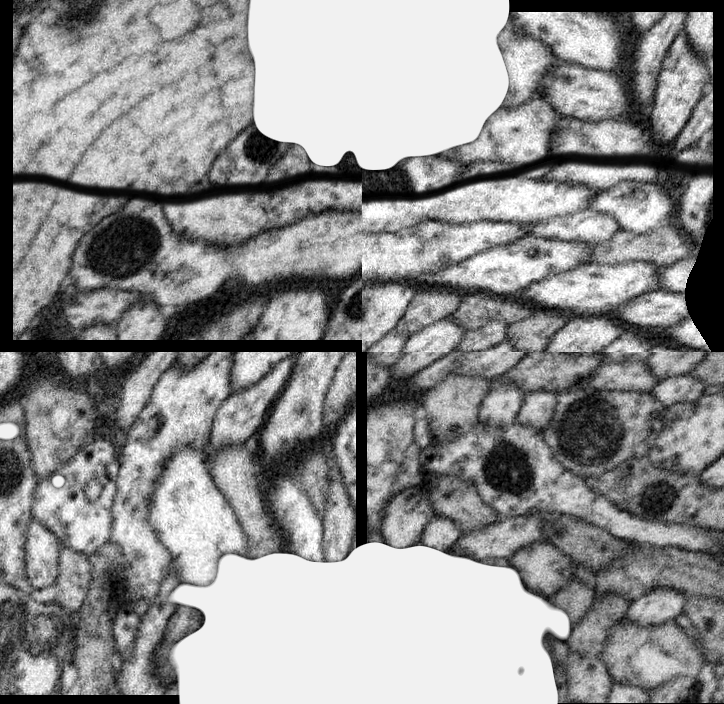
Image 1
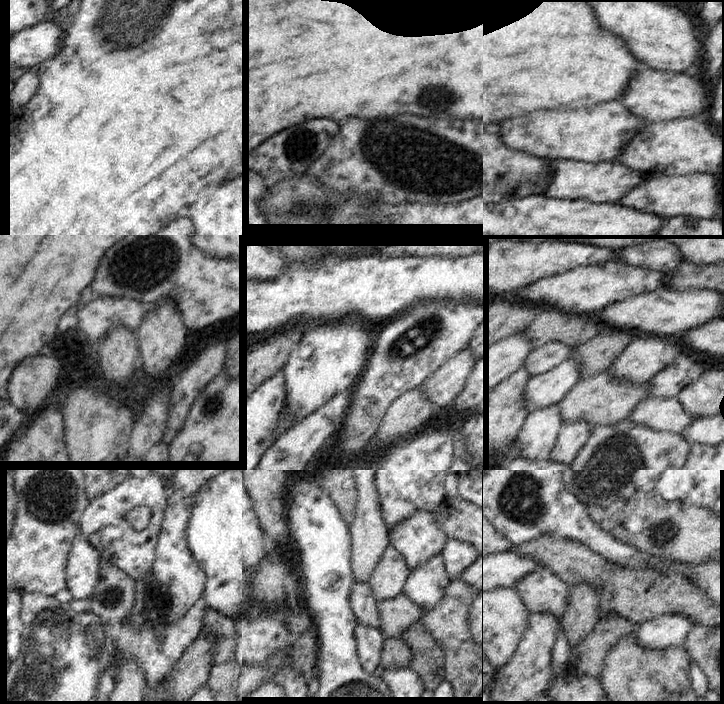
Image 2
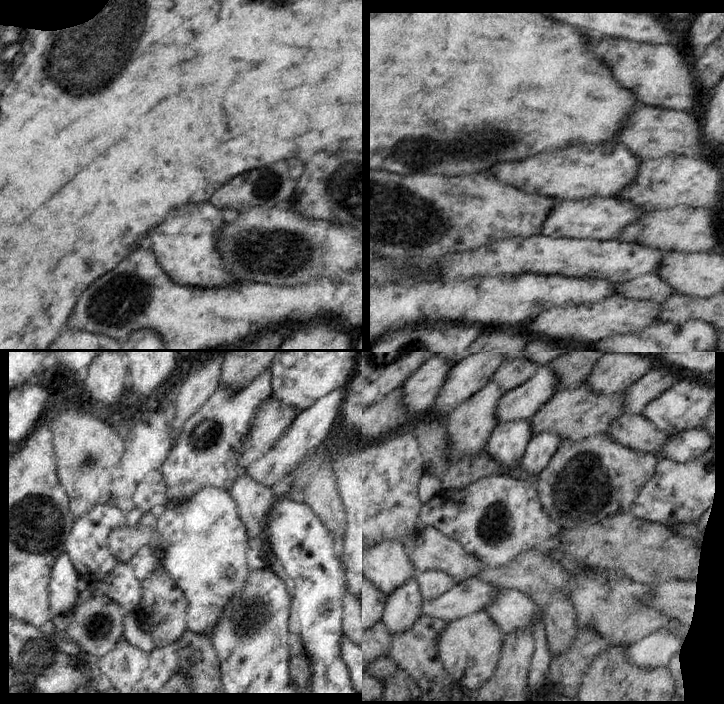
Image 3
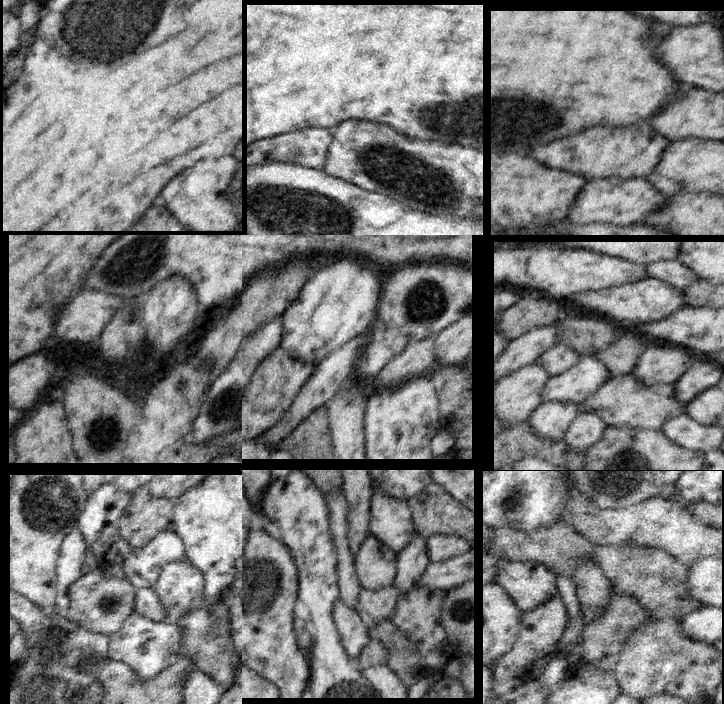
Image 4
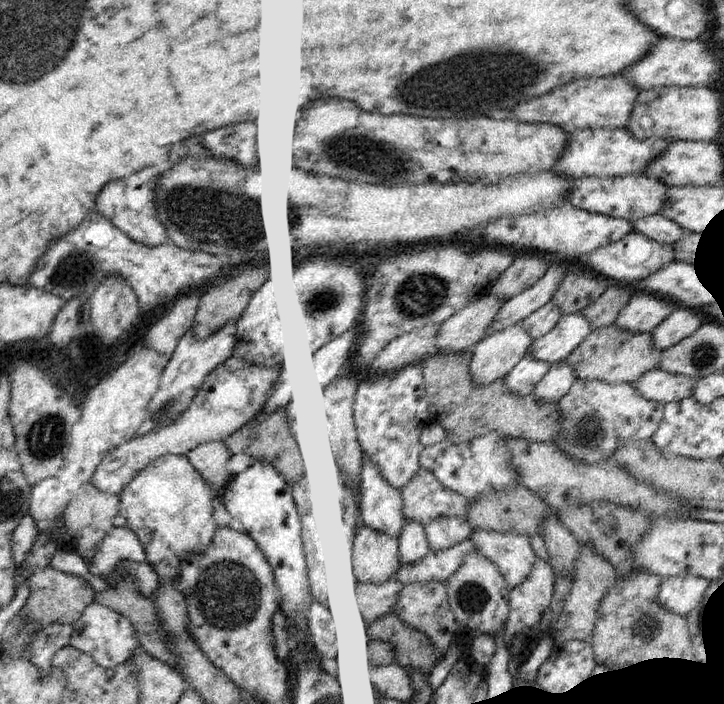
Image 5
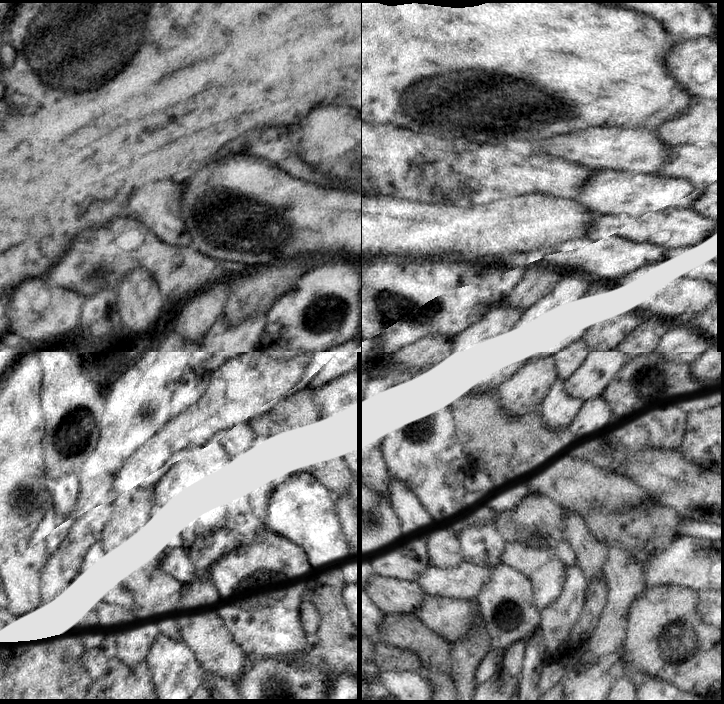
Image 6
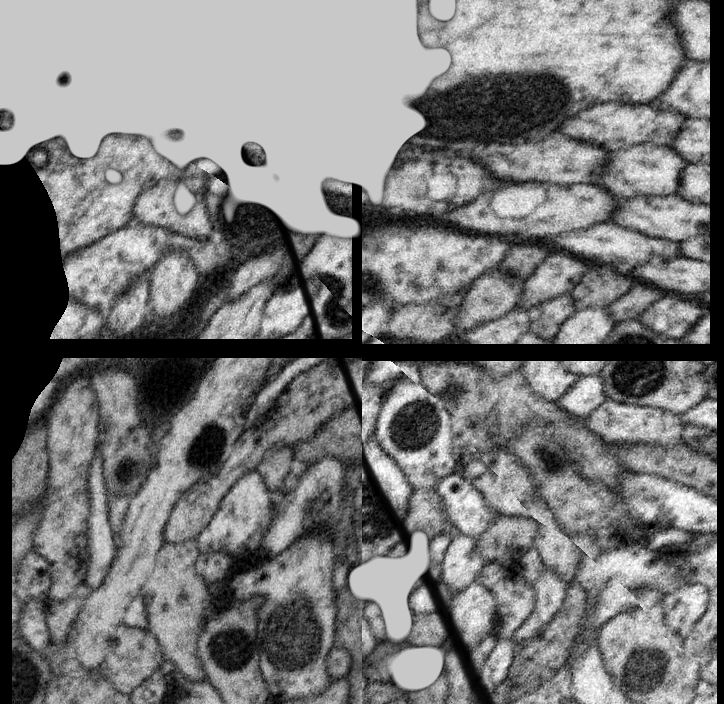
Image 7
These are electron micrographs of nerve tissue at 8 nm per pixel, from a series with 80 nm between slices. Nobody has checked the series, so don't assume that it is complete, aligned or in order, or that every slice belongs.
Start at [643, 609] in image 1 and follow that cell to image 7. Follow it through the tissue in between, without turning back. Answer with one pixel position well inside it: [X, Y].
[685, 607]

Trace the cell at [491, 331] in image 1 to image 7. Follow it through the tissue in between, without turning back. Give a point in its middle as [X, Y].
[546, 319]

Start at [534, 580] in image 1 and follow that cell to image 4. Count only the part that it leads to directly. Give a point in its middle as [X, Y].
[531, 584]

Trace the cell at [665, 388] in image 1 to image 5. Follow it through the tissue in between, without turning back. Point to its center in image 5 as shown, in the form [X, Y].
[708, 389]

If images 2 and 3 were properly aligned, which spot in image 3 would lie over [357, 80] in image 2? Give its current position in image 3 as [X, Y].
[323, 118]

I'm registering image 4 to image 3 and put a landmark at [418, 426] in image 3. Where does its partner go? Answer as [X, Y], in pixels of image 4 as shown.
[438, 384]

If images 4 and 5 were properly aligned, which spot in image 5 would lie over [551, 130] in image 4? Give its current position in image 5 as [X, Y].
[512, 85]

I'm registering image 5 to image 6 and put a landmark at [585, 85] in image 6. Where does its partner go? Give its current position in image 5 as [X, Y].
[572, 41]

